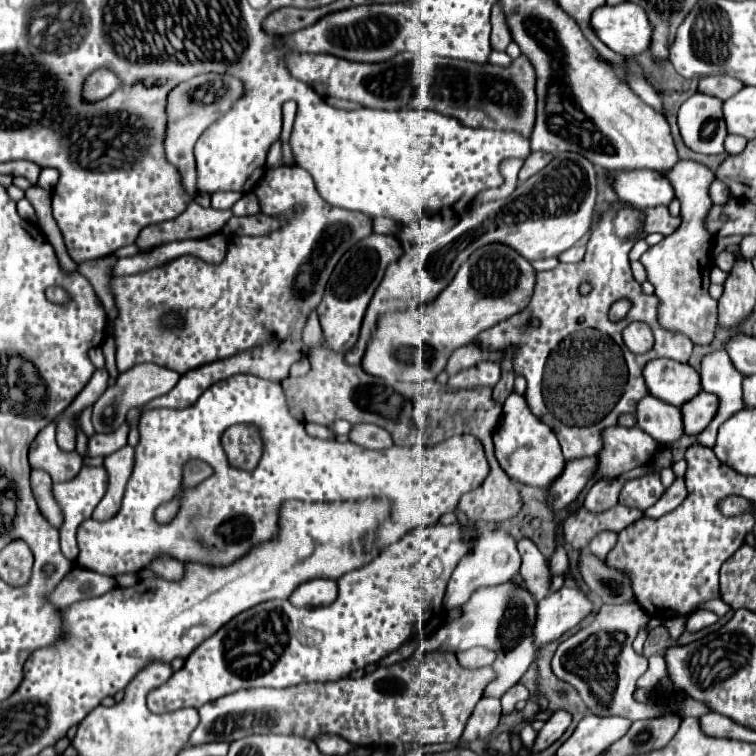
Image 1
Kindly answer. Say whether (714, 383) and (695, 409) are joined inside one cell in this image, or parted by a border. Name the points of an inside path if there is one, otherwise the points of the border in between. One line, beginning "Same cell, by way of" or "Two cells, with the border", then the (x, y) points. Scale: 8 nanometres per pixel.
Two cells, with the border (697, 436), (709, 427), (720, 405), (717, 395), (702, 390)

